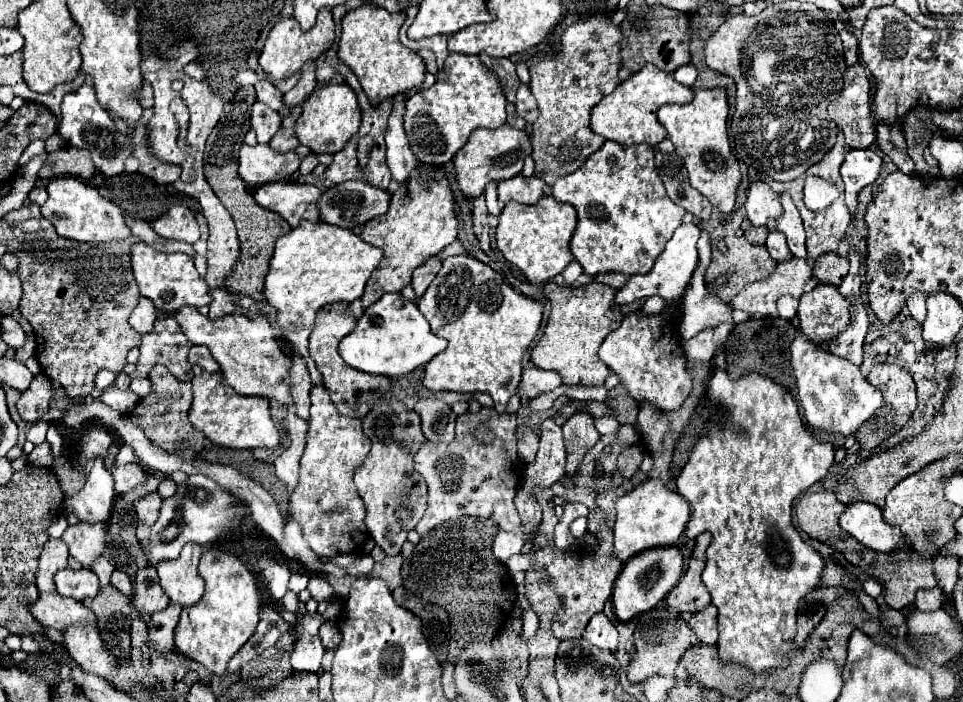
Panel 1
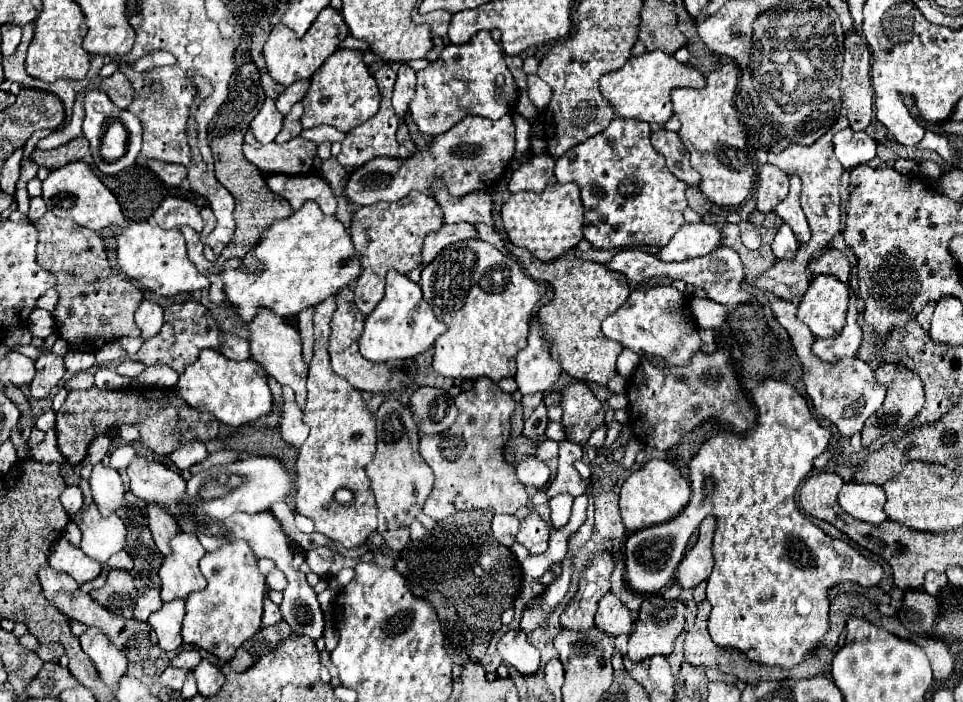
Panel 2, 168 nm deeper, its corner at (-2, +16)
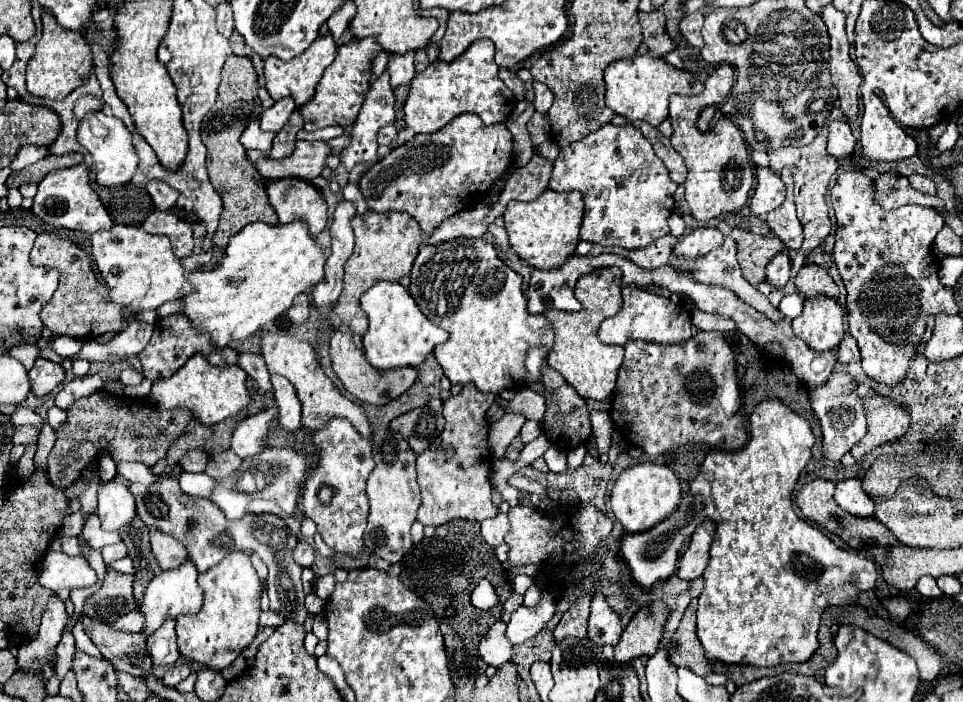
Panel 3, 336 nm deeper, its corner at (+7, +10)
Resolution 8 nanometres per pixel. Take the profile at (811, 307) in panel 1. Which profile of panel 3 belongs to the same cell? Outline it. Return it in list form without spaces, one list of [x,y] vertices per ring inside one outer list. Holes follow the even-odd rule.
[[[818,296],[804,302],[800,316],[792,320],[794,334],[810,348],[834,350],[844,338],[844,312],[836,300]]]

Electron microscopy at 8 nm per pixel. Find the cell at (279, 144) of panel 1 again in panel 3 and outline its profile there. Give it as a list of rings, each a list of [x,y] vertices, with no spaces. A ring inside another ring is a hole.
[[[298,110],[292,112],[290,120],[286,122],[286,126],[276,134],[272,150],[270,150],[270,158],[280,160],[280,158],[288,158],[294,152],[294,144],[296,144],[296,132],[302,130],[302,114]]]

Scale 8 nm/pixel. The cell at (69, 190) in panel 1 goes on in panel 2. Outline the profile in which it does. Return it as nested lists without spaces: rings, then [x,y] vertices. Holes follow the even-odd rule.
[[[75,162],[75,164],[67,164],[59,170],[53,170],[43,180],[43,194],[41,196],[47,202],[47,208],[51,212],[55,212],[55,216],[71,218],[73,222],[77,222],[83,228],[103,230],[111,224],[117,224],[123,228],[129,224],[129,220],[121,212],[121,206],[119,206],[115,194],[95,176],[91,166],[85,162]]]

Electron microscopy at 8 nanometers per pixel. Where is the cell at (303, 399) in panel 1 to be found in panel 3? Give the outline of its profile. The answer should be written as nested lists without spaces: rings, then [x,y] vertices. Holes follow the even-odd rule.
[[[298,294],[298,298],[294,298],[294,306],[290,306],[286,314],[294,324],[302,324],[308,318],[308,294]]]

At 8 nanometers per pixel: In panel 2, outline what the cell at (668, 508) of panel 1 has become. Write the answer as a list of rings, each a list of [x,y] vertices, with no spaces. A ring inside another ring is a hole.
[[[649,460],[643,468],[633,472],[621,486],[619,512],[623,518],[625,530],[637,532],[647,526],[669,522],[685,510],[685,504],[689,502],[689,498],[691,498],[691,486],[675,466],[671,466],[665,460]]]

